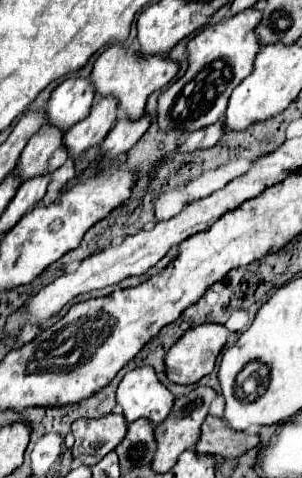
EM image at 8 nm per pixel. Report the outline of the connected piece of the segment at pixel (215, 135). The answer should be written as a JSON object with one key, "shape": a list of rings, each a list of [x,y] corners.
{"shape":[[[217,121],[217,123],[209,125],[209,127],[203,127],[203,129],[191,133],[187,137],[187,141],[179,145],[179,151],[191,153],[191,151],[197,151],[197,149],[209,149],[219,141],[221,135],[223,135],[223,123]]]}

